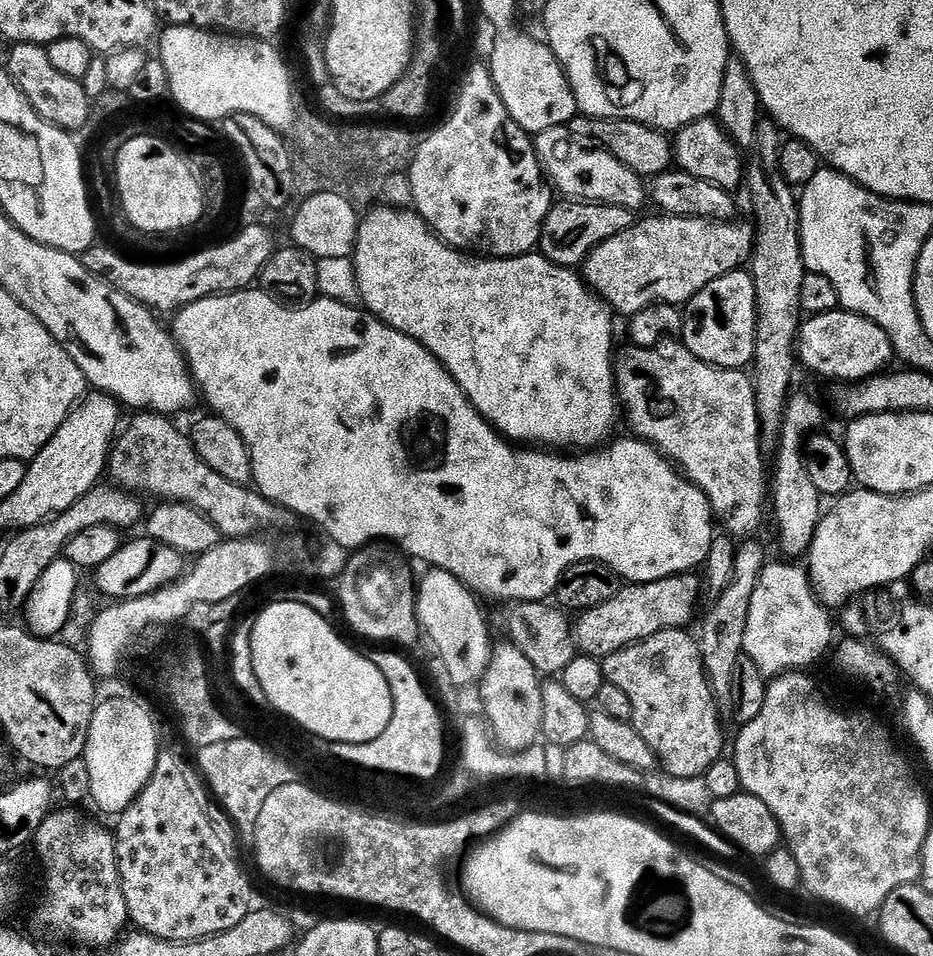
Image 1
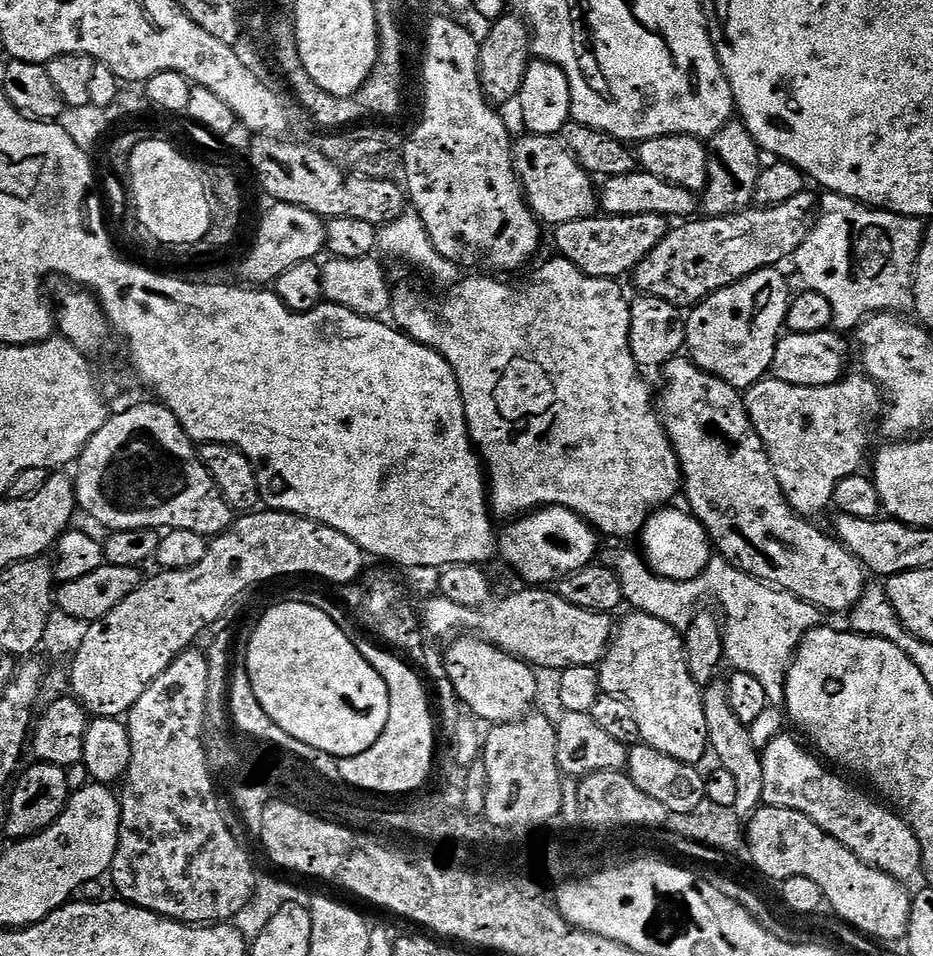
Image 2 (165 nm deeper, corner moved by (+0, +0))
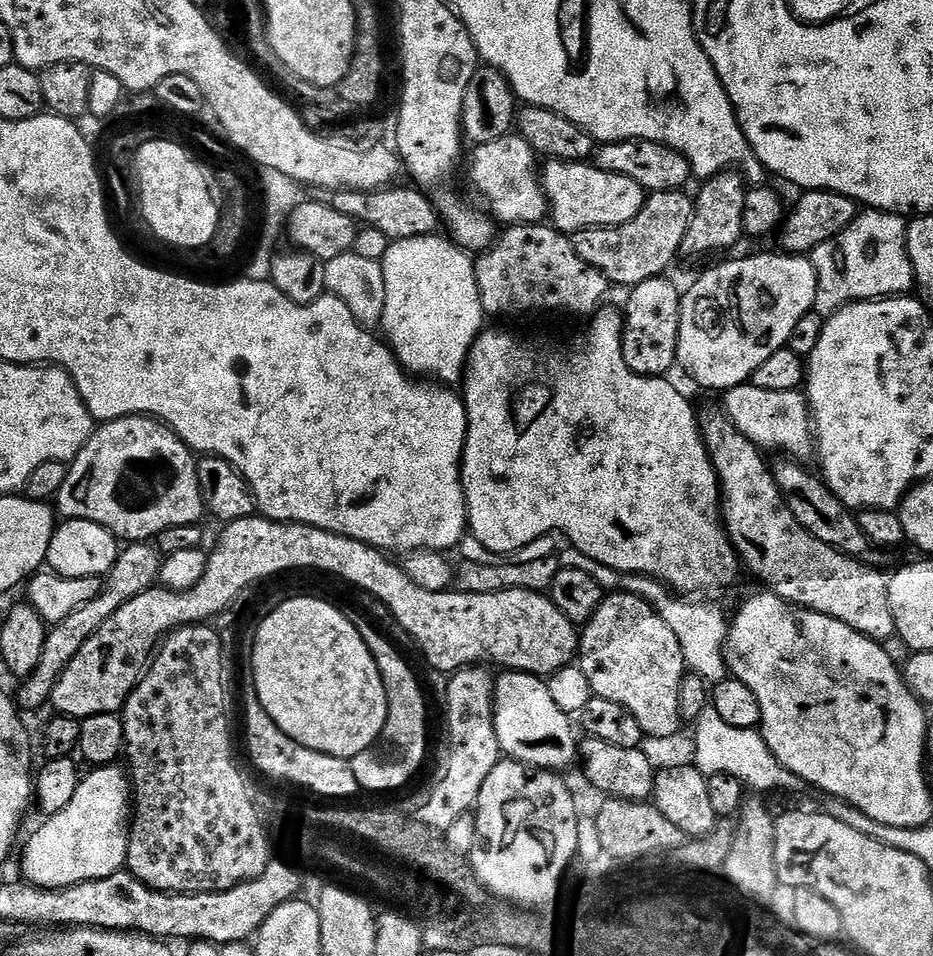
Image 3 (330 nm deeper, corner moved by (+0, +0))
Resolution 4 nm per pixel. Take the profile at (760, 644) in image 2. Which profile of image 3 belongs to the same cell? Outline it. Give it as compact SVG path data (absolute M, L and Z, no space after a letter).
M568 546L565 549L561 549L558 554L560 568L583 570L602 585L606 592L625 592L628 595L640 597L650 604L678 638L679 645L682 646L685 665L695 675L702 677L710 684L717 684L728 678L724 649L727 645L730 622L720 607L704 604L702 600L685 600L672 592L667 585L651 576L618 572L612 567L594 561L594 558L590 558L589 555L582 554L577 548Z

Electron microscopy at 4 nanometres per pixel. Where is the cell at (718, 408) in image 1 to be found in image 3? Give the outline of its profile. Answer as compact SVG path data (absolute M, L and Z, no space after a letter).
M719 407L716 408L699 413L700 435L704 437L704 445L708 447L716 477L720 479L724 529L728 532L729 542L736 547L736 555L740 557L743 567L749 568L764 583L761 585L767 586L791 604L809 608L811 612L826 614L838 622L846 622L846 626L850 626L855 632L860 632L877 642L895 636L896 623L890 610L888 593L889 577L883 576L880 573L883 571L879 567L847 556L807 532L789 510L787 499L776 483L773 469L770 464L768 468L767 462L764 461L765 453L739 432Z

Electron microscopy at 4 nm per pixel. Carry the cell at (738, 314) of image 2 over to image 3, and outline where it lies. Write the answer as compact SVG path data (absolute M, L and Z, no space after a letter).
M800 254L779 255L728 260L710 269L689 292L683 293L676 358L679 367L684 367L702 387L713 388L717 394L723 394L729 388L749 383L754 370L758 370L770 354L785 347L790 334L794 334L794 326L798 326L798 321L817 307L816 271L811 259Z

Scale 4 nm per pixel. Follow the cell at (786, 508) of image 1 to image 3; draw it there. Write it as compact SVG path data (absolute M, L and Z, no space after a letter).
M739 384L723 393L723 411L732 425L747 440L754 442L765 453L789 452L796 462L808 462L814 456L814 425L808 407L808 397L803 391L762 390L753 384Z

